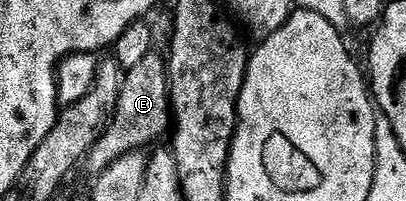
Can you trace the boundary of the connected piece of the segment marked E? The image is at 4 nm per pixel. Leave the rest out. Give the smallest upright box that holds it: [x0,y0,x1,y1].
[87,50,171,174]

